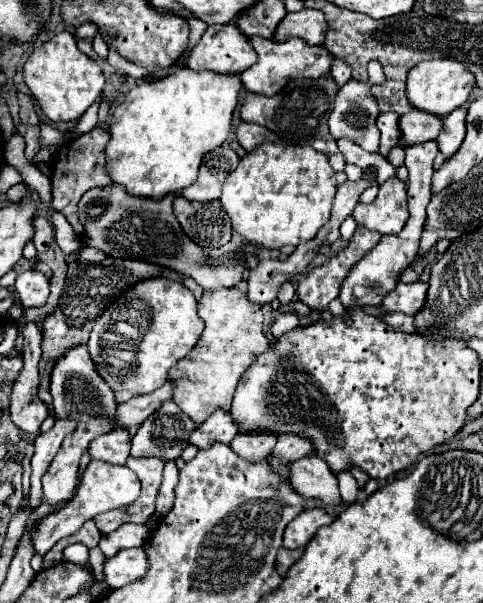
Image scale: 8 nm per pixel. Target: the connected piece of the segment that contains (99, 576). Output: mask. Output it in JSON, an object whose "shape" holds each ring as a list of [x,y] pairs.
{"shape":[[[98,547],[90,549],[89,562],[93,568],[97,581],[103,581],[103,564],[105,560],[106,557]]]}

